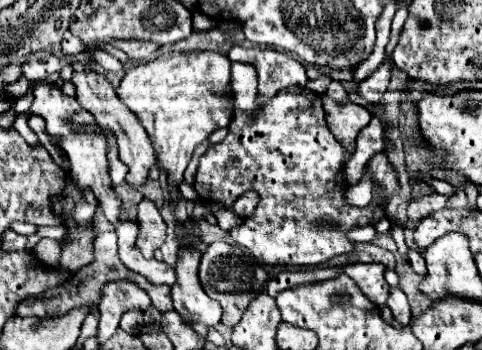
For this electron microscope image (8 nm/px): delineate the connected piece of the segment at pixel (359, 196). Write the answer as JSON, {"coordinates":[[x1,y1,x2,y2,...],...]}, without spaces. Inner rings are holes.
{"coordinates":[[365,170,360,182,356,185,349,186,344,192,346,202,351,206,358,206,364,208,372,200,372,176]]}

